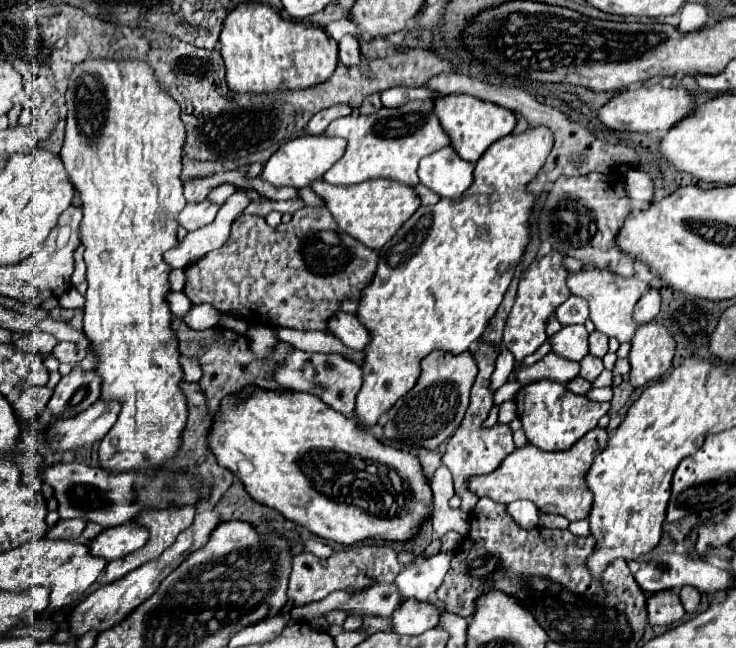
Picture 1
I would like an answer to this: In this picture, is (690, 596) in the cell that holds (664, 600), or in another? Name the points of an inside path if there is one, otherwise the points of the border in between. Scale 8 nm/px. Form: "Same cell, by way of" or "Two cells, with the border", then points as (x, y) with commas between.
Two cells, with the border (677, 589), (677, 592), (680, 595), (681, 603), (683, 604), (683, 607), (685, 608), (686, 612)

